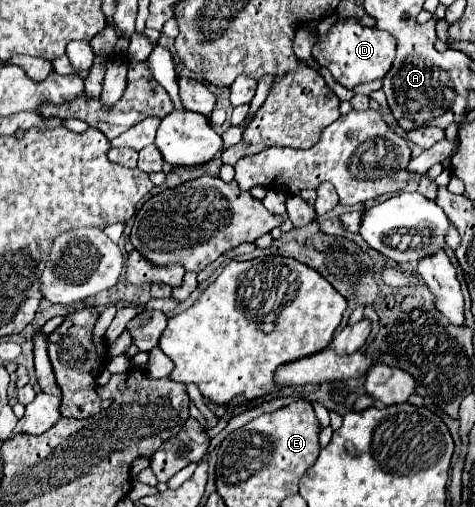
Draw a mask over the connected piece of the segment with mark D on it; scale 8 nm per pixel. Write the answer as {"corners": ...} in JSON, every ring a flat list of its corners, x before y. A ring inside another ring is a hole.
{"corners":[[357,19,337,21,333,25,329,37,315,45,313,59,319,65,327,67,333,73,335,81,339,81,339,69,343,69,341,83,347,89,353,89,355,85,365,83,365,81,377,81,377,79,383,81,385,79,385,75,389,73,393,59,395,59,395,39,387,31,377,31,371,27,359,25]]}

